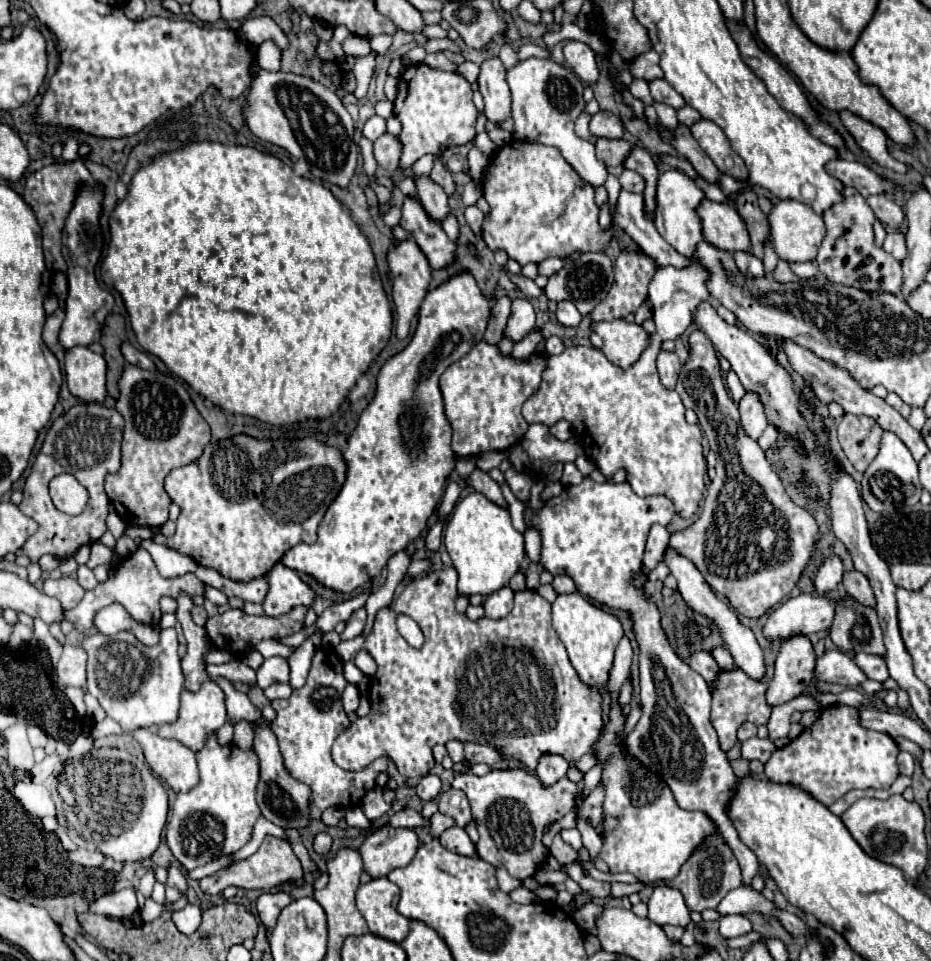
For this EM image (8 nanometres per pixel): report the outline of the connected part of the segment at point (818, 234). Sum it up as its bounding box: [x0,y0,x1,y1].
[770,200,826,262]

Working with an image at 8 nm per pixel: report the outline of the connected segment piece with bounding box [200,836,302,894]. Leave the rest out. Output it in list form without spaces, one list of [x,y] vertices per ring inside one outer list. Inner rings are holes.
[[[266,836],[256,854],[252,854],[246,860],[232,862],[230,866],[218,870],[216,874],[210,874],[210,876],[202,878],[200,880],[200,888],[206,894],[220,894],[230,884],[232,886],[238,886],[238,888],[246,888],[246,890],[254,890],[254,888],[260,890],[260,888],[278,886],[278,884],[282,884],[286,880],[300,880],[300,878],[302,878],[302,866],[298,862],[298,858],[294,856],[290,844],[286,840],[282,840],[282,838]]]

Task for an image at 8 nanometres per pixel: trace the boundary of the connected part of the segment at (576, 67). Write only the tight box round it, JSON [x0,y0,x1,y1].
[564,40,598,84]

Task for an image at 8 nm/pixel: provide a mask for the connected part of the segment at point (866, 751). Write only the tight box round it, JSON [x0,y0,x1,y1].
[764,704,900,806]

